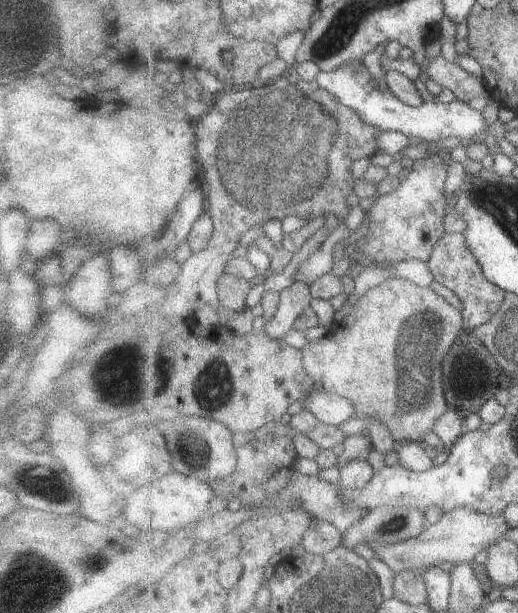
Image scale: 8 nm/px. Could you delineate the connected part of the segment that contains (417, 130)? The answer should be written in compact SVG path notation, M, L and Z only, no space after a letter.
M361 61L351 62L333 71L322 70L315 82L319 82L325 90L330 90L331 94L339 97L345 106L357 110L365 122L385 130L402 132L409 138L421 138L424 143L441 142L449 136L471 141L479 138L491 139L488 132L489 124L483 112L475 110L475 107L467 101L456 98L449 104L444 104L436 103L430 98L425 104L413 107L393 93L384 77L374 79L368 68L363 68L361 63Z

